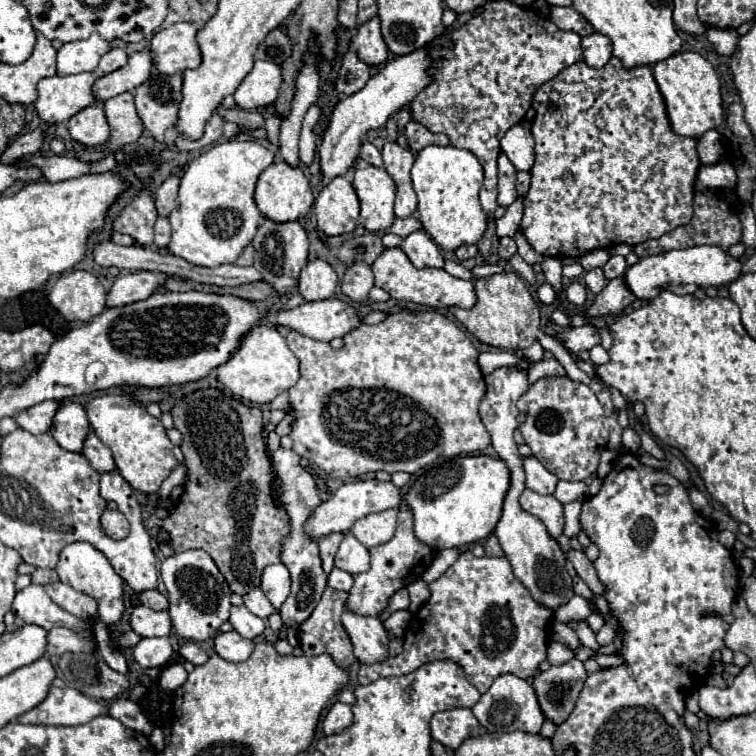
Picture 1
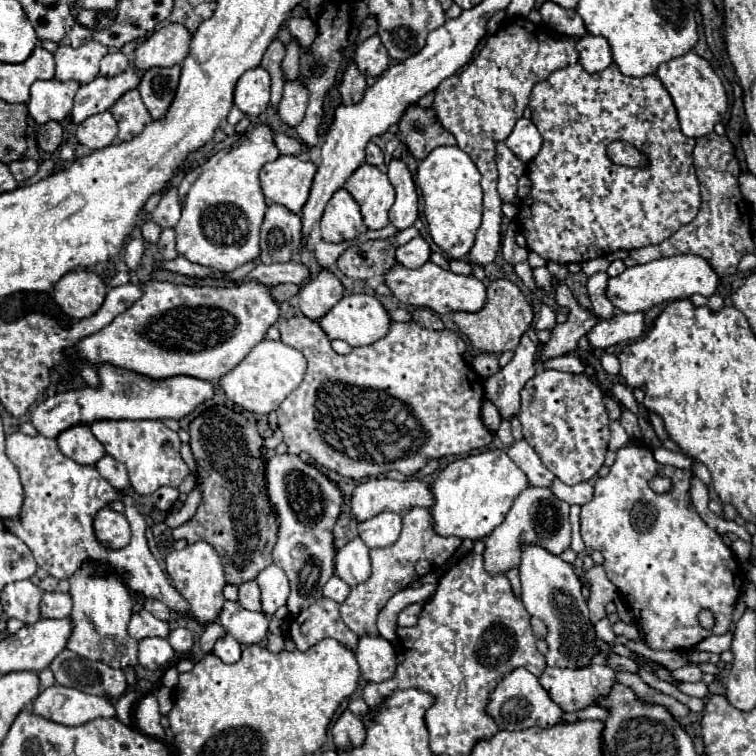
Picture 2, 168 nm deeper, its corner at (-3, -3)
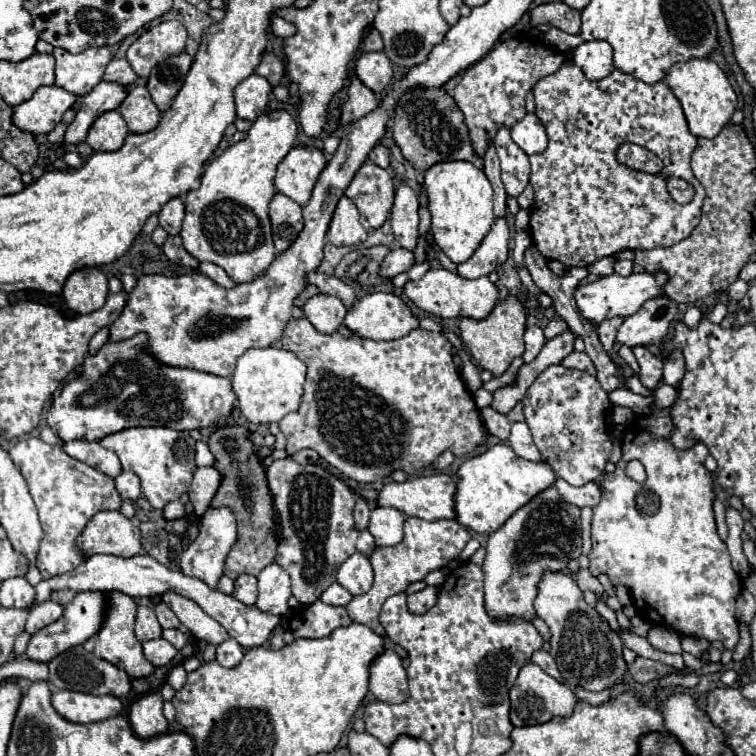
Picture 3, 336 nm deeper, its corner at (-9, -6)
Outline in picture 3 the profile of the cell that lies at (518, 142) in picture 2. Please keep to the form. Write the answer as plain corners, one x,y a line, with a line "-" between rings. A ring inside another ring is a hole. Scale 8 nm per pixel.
527,113
521,121
517,121
511,127
511,137
513,141
527,153
527,155
535,155
545,151
547,147
547,133
543,123
537,119
535,113

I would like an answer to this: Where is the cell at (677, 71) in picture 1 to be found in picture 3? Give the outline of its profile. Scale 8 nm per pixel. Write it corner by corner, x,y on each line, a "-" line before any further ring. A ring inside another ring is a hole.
691,59
685,63
675,63
669,69
665,83
671,87
671,91
679,99
693,135
713,139
731,121
731,115
737,107
737,95
731,87
727,75
721,71
721,67
715,61

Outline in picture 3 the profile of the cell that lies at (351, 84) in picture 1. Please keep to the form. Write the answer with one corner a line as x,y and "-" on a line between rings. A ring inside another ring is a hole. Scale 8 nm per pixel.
357,77
351,79
349,85
349,99
343,105
343,113
341,113
341,123
349,125
359,121
359,117
371,113
375,107
379,105
375,93
371,89
367,89

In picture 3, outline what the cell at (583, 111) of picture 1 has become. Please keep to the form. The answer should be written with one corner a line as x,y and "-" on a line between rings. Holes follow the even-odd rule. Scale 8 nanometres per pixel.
567,61
559,71
543,77
533,87
537,117
547,129
549,145
543,153
531,155
531,185
535,189
535,203
531,207
531,239
535,247
547,257
565,263
567,267
589,267
591,263
617,255
623,249
657,249
671,247
699,225
701,205
705,199
703,185
691,171
691,153
697,147
697,137
689,133
679,99
671,93
667,83
659,81
647,85
629,73
613,71
601,81
589,81
583,71
-
623,143
635,143
653,151
665,163
661,173
645,173
629,169
617,161
617,149
-
669,177
681,177
695,187
693,201
679,205
667,191

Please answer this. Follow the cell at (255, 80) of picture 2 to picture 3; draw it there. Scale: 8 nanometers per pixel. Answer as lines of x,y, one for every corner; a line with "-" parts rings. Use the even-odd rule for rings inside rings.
251,75
243,83
235,87
235,105
237,105
237,117
255,121
259,115
265,113
265,107
269,103
271,85
265,77

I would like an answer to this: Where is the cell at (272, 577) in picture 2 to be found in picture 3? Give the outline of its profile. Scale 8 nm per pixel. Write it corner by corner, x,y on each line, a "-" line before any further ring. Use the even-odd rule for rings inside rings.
277,563
267,565
259,575
259,589
257,589
257,603
255,607
273,613
273,615
287,615
287,599
291,597
291,581
283,567

